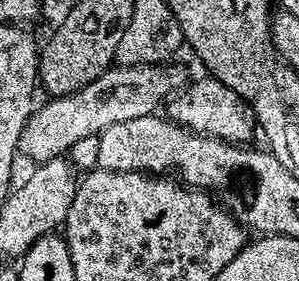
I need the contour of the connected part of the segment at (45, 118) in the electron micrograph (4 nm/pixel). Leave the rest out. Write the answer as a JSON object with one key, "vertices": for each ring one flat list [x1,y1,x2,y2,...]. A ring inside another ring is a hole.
{"vertices":[[116,65,114,68,105,71,101,76,97,76,97,80,85,84,72,94,52,97,50,100,47,100,51,102,45,103,44,106,36,105,19,136,18,153,22,157,24,154,25,157,32,158,32,163,35,164,47,162,51,158,66,155,68,150,73,148,73,144,77,143,77,140,98,135,105,128,109,128,109,124,122,124,123,121,134,120,137,116,149,116,156,113,160,109,158,106,163,101,164,105,185,82,182,72,177,67,169,65]]}

